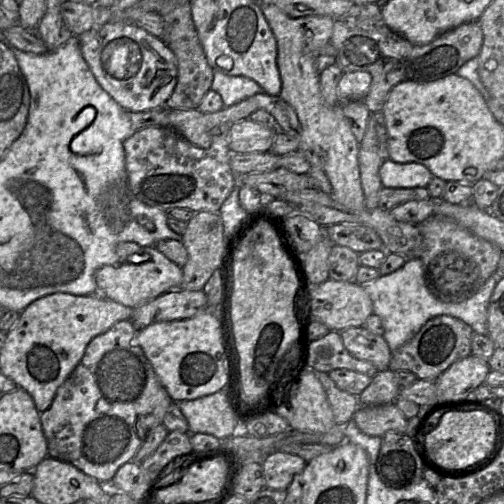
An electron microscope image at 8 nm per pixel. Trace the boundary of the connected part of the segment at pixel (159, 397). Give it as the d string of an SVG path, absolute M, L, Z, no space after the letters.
M122 320L87 345L80 362L58 387L51 405L40 412L40 422L47 441L48 455L76 466L101 483L111 483L118 468L134 460L149 432L163 418L172 399L162 385L150 361L135 339L138 328L131 320Z

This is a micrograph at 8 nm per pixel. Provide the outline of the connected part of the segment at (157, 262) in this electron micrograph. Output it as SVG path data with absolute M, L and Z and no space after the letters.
M154 246L143 247L139 253L130 255L130 262L105 265L95 273L100 294L125 306L135 308L182 283L182 267L170 261Z

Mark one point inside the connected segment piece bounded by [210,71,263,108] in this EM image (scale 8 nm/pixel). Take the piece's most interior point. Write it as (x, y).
(232, 89)

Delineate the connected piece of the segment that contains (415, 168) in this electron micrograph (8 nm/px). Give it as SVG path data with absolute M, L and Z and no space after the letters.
M384 160L379 175L385 188L418 188L427 187L434 176L420 163L398 163Z

